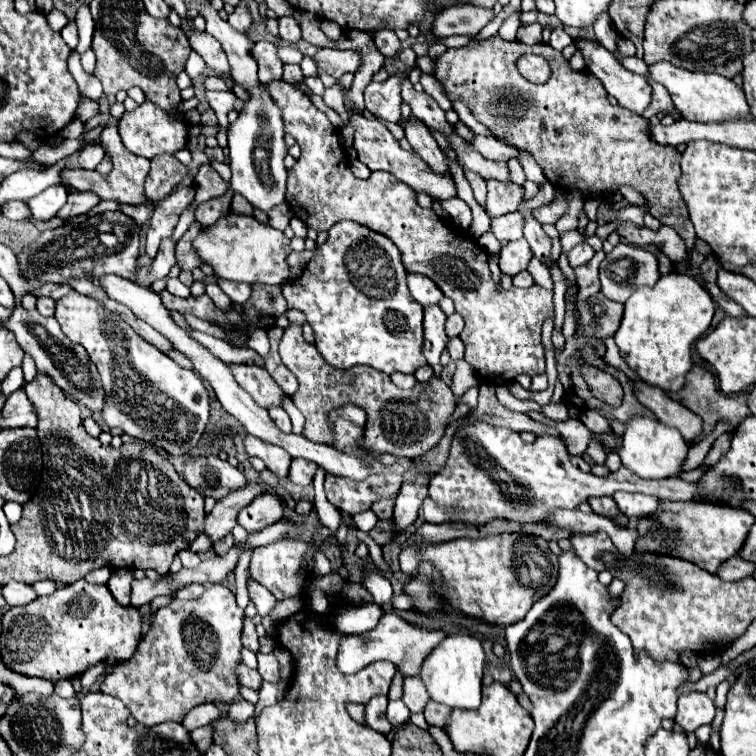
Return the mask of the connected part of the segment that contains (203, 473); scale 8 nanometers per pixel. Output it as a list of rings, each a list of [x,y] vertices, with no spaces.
[[[216,454],[190,458],[184,464],[182,476],[184,482],[188,480],[192,488],[202,492],[204,496],[212,496],[214,500],[220,500],[228,492],[242,488],[246,484],[244,474]]]

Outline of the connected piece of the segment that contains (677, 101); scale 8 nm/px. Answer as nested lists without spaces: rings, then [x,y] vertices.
[[[656,62],[650,66],[650,76],[670,92],[672,102],[680,112],[680,116],[692,122],[726,122],[750,114],[742,88],[736,86],[730,78],[724,78],[720,74],[690,72],[684,68],[676,68],[670,62]]]

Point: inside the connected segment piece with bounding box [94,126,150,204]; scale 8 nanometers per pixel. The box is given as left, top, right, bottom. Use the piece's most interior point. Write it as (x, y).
(126, 180)

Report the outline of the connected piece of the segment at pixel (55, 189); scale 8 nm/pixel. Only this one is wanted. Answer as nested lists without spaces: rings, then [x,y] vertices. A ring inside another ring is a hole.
[[[56,184],[56,186],[46,188],[42,194],[30,198],[26,204],[32,210],[32,216],[36,220],[50,220],[66,204],[66,198],[68,198],[66,190],[60,184]]]

